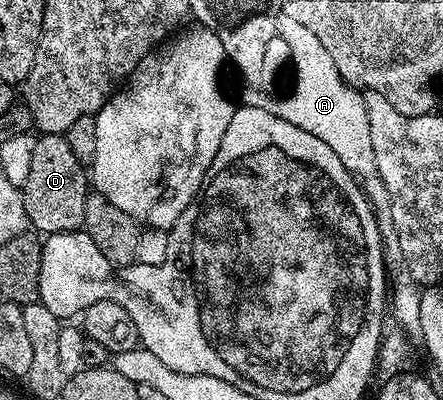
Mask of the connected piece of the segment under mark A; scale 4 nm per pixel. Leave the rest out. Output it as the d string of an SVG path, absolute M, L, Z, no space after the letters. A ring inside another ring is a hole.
M283 18L280 30L284 41L290 46L290 63L294 67L294 92L287 99L278 99L269 104L270 111L284 121L290 121L304 133L320 137L359 182L377 217L378 228L384 246L384 257L389 264L402 263L402 250L396 236L395 221L392 219L391 197L384 188L383 179L376 169L376 153L372 153L372 132L368 129L368 109L362 100L363 92L343 81L332 61L328 49L320 45L312 29L299 25L297 21Z

